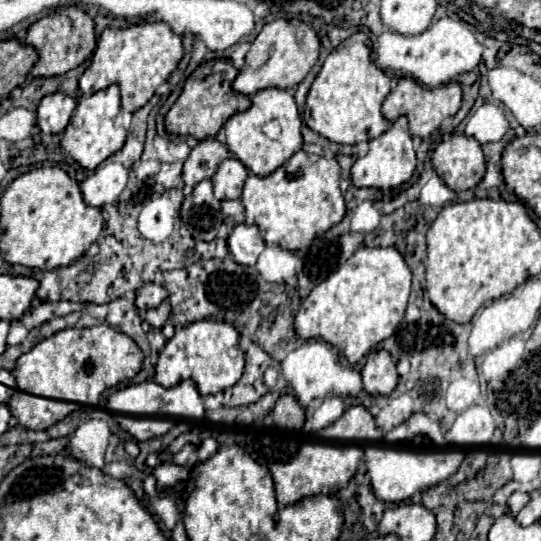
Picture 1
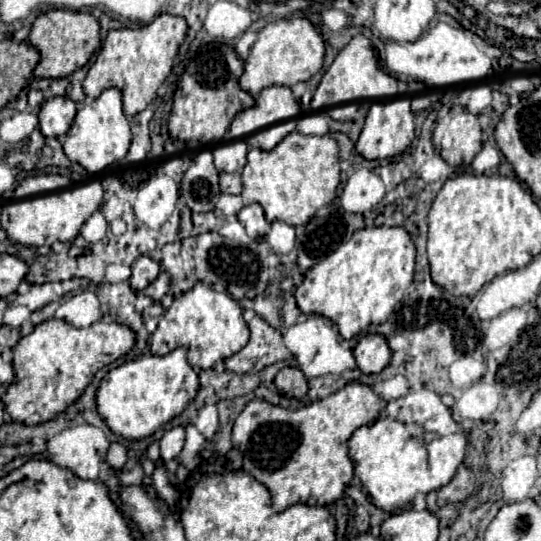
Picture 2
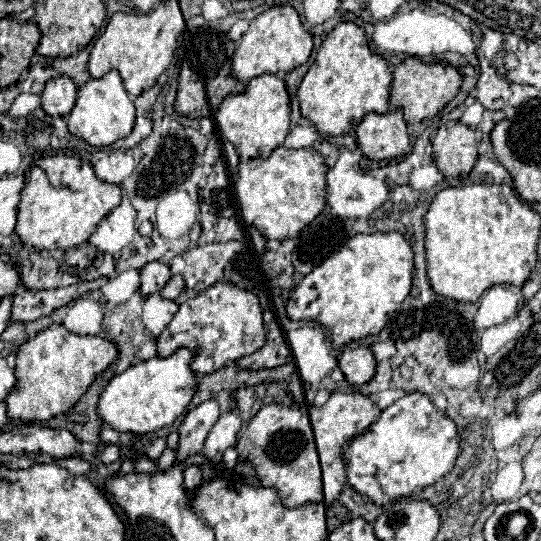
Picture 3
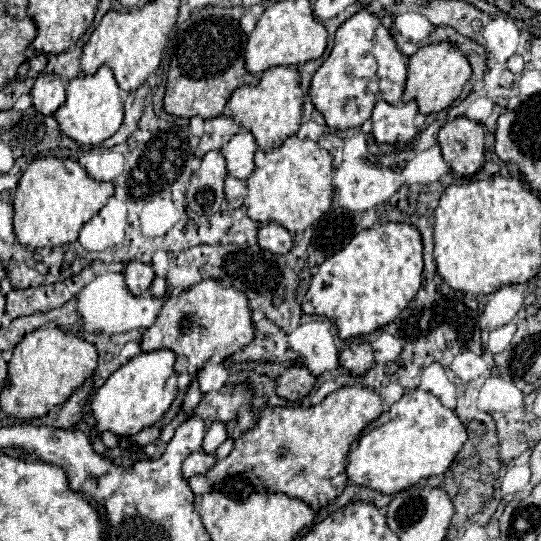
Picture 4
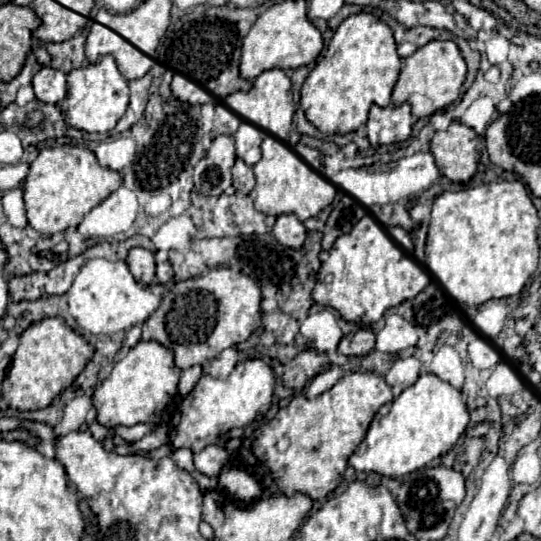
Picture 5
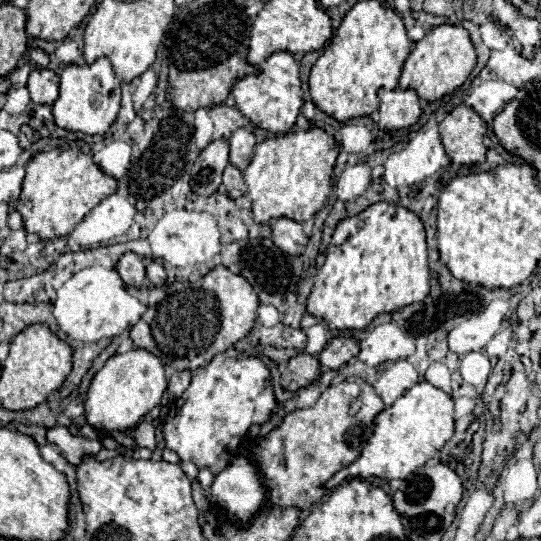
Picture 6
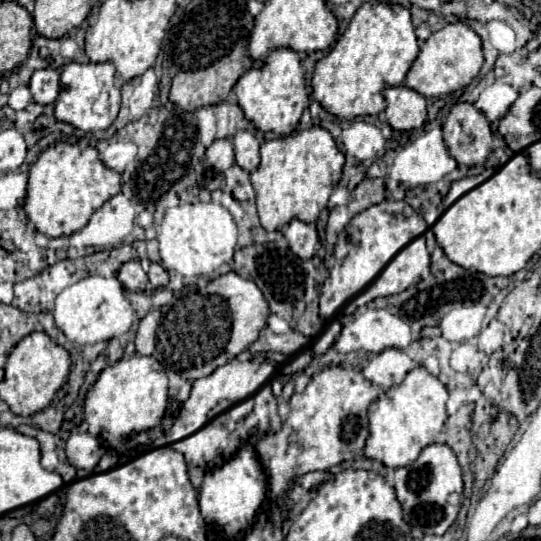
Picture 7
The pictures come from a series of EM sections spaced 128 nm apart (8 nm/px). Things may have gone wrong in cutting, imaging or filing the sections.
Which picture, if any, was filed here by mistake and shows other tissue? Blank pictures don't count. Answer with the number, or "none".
none

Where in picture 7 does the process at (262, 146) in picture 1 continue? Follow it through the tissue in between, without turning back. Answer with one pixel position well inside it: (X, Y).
(272, 97)

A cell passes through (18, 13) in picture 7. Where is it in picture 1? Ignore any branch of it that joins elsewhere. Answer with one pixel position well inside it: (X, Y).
(11, 61)

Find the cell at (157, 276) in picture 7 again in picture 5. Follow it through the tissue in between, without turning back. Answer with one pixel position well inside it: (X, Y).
(165, 273)

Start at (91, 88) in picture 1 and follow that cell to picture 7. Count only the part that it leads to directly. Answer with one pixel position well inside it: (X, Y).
(129, 33)

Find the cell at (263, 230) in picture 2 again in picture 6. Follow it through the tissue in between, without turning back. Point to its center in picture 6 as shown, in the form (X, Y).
(289, 236)

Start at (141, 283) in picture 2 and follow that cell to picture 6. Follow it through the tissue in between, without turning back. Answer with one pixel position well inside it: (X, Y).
(132, 271)

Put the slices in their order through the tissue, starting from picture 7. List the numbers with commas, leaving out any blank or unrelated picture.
7, 6, 5, 4, 3, 2, 1

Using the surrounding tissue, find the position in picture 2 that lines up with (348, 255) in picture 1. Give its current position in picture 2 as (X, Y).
(347, 239)

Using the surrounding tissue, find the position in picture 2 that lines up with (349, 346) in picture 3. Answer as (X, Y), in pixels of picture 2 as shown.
(355, 335)

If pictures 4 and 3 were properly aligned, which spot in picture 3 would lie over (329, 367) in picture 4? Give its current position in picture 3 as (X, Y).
(320, 370)

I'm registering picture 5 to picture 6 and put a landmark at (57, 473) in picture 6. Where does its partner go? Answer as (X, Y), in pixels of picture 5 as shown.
(60, 470)

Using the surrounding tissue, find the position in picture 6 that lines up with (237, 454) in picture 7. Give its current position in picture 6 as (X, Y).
(242, 461)

